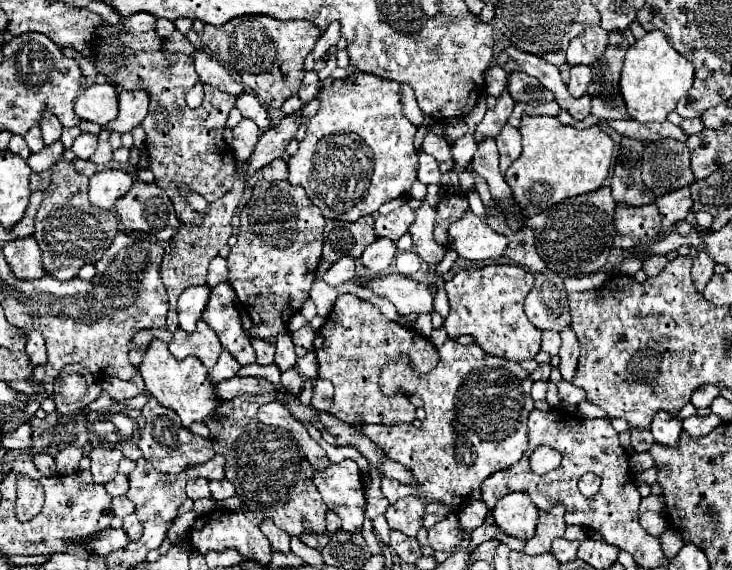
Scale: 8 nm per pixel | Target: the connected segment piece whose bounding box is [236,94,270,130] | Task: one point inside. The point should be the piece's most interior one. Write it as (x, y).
(250, 107)

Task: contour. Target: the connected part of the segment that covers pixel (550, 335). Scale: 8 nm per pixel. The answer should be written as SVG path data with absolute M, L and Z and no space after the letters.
M546 330L544 336L542 336L542 350L550 356L556 356L558 350L560 350L560 334L552 332L552 330Z

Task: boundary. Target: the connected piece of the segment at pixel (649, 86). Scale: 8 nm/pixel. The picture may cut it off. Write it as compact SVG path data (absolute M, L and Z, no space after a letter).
M660 30L648 32L644 38L636 40L634 46L626 50L622 74L620 74L620 94L626 102L628 114L638 122L664 122L666 116L676 108L676 102L690 90L694 80L694 66L682 54L678 54Z

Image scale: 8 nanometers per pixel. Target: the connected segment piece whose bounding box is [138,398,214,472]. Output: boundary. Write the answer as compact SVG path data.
M154 398L148 400L148 404L144 406L144 418L146 418L146 426L144 426L144 434L138 442L142 456L160 472L180 472L186 470L188 466L206 462L208 458L214 456L212 450L212 442L192 434L188 428L184 428L180 424L180 418L176 418L174 410L168 410L164 406L160 406Z

